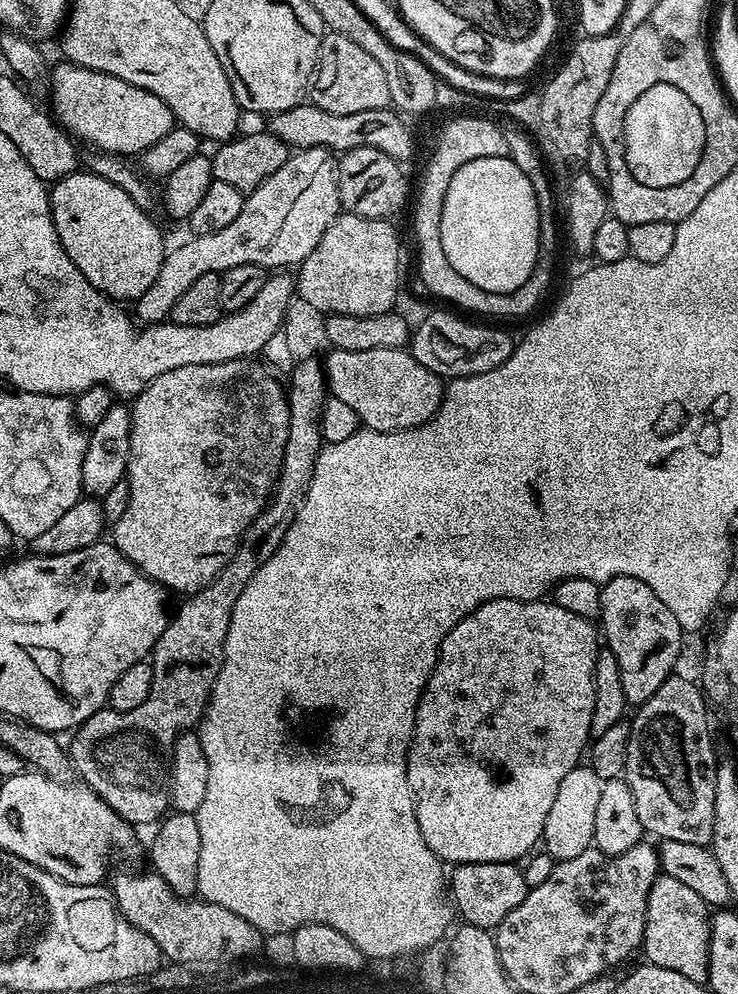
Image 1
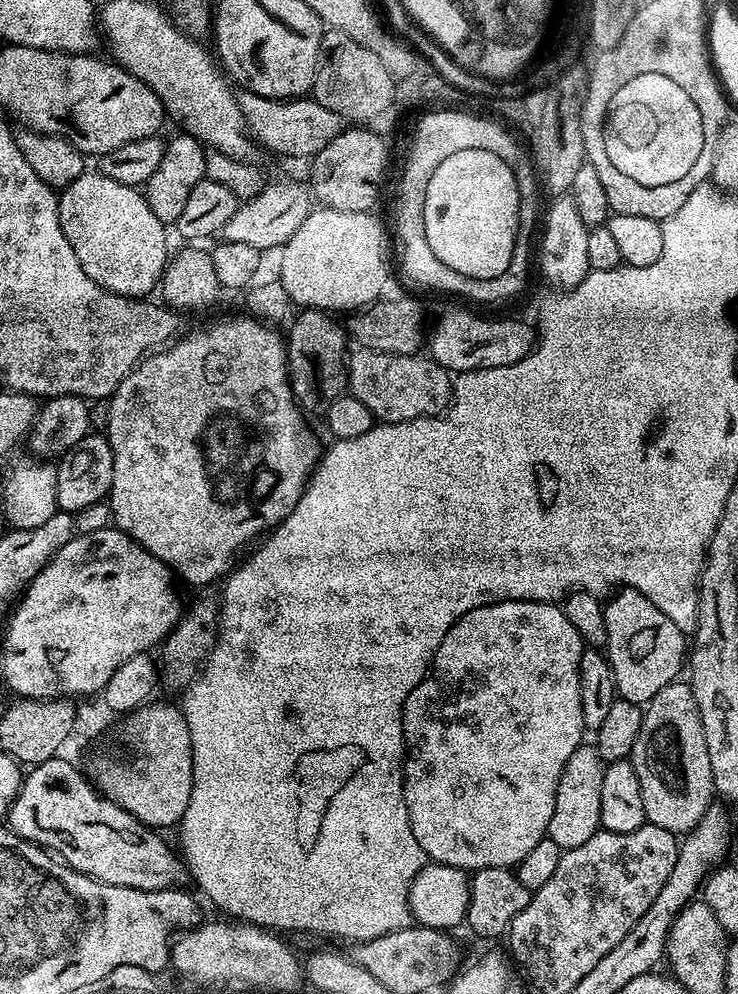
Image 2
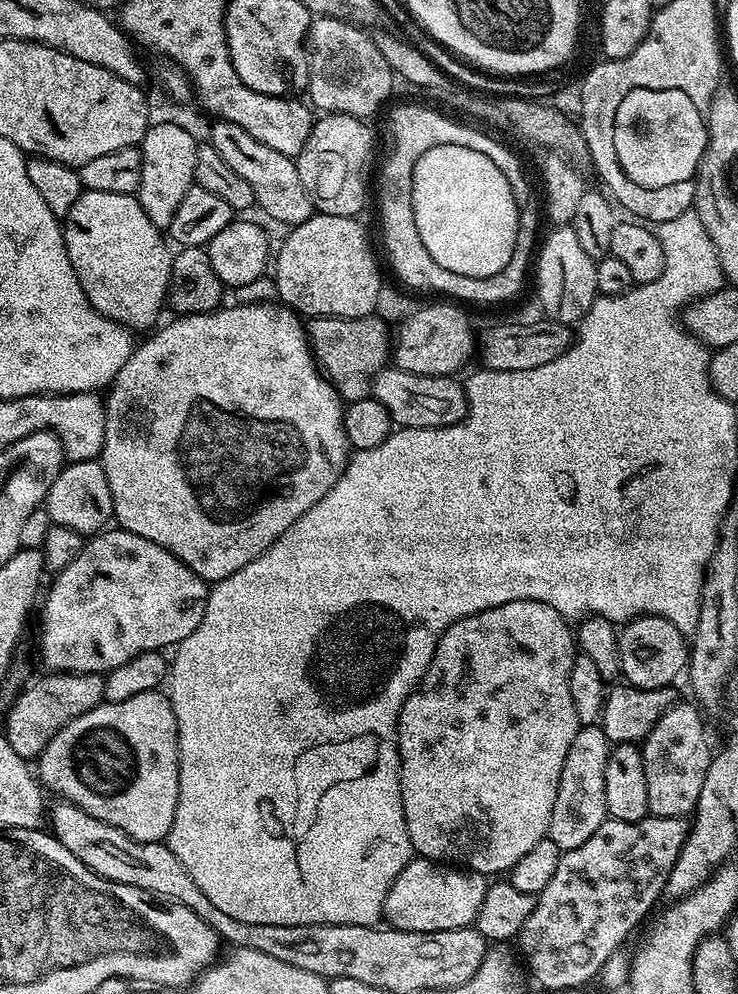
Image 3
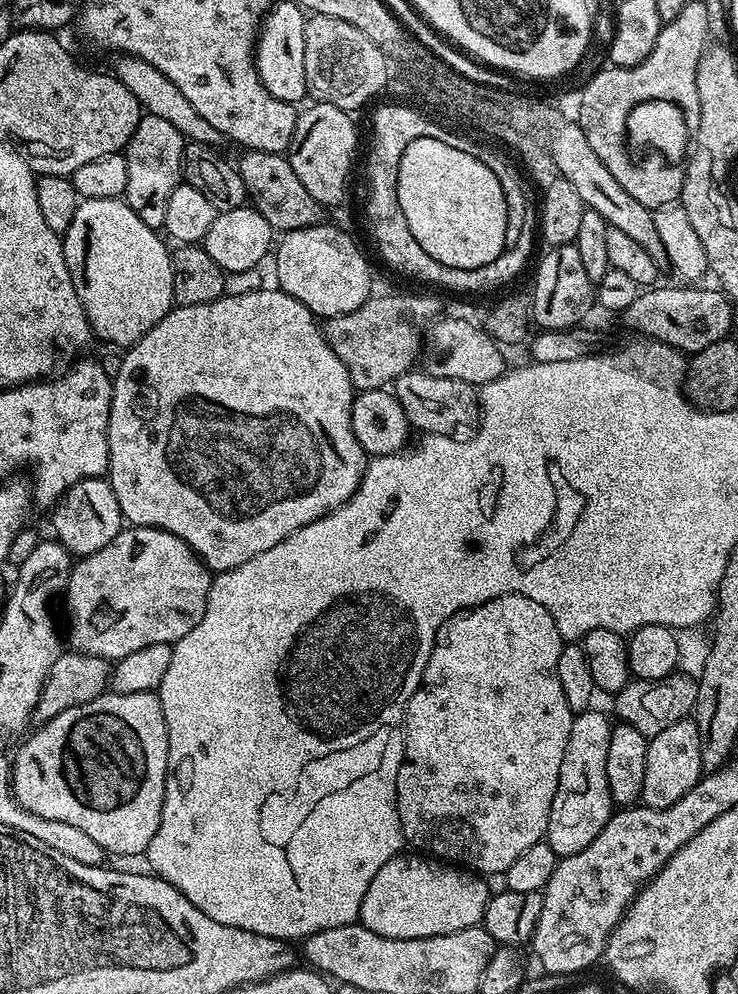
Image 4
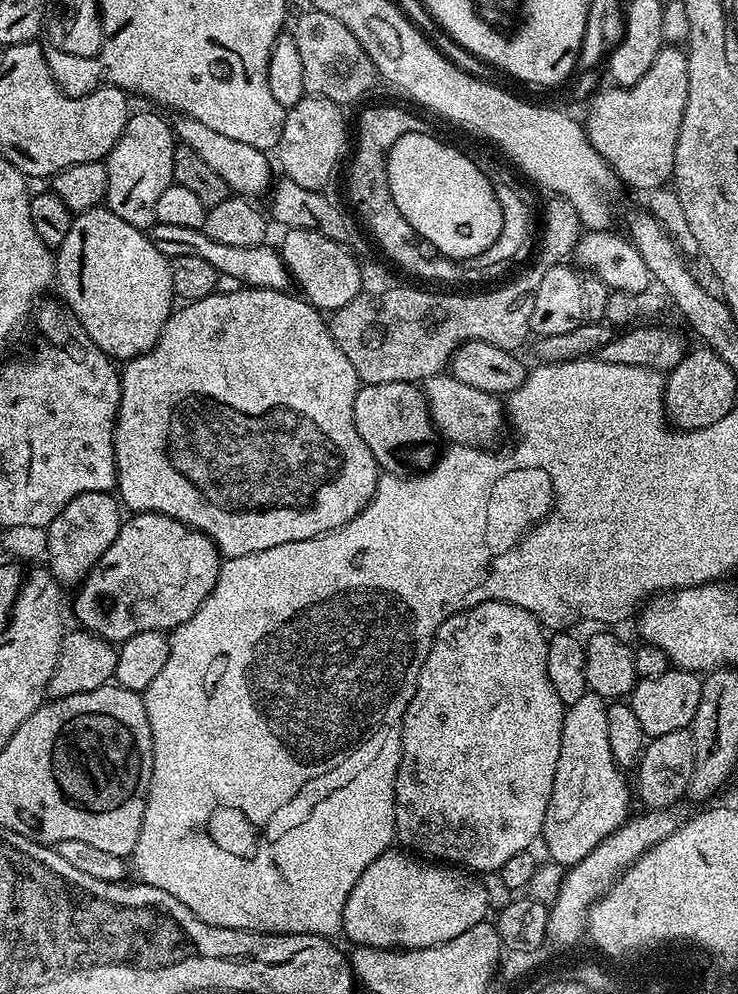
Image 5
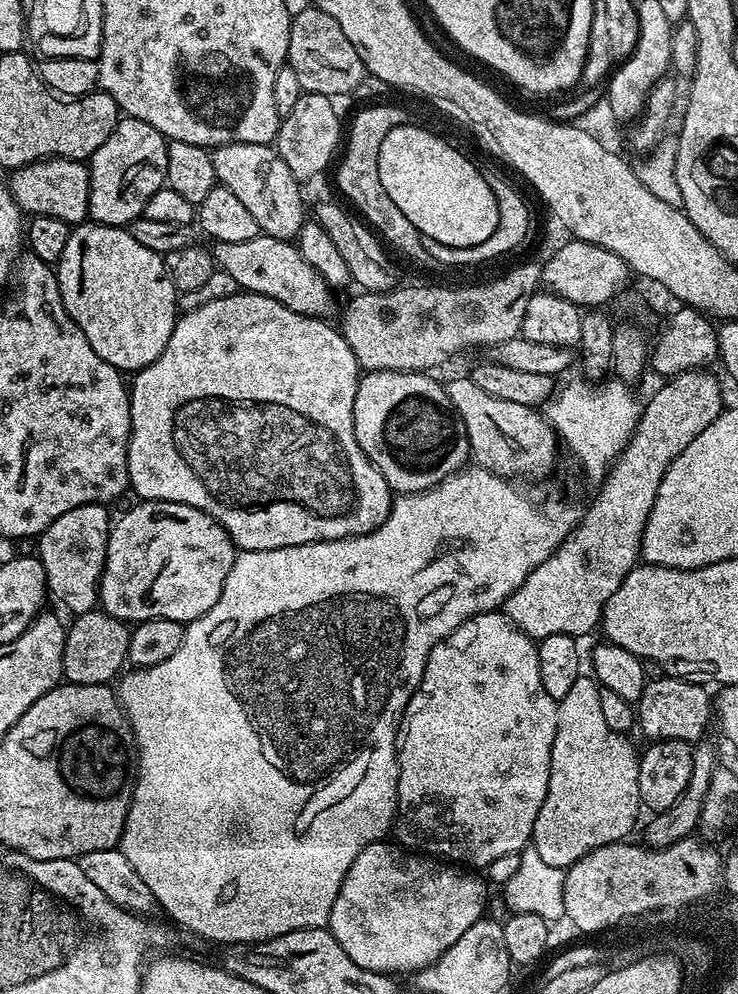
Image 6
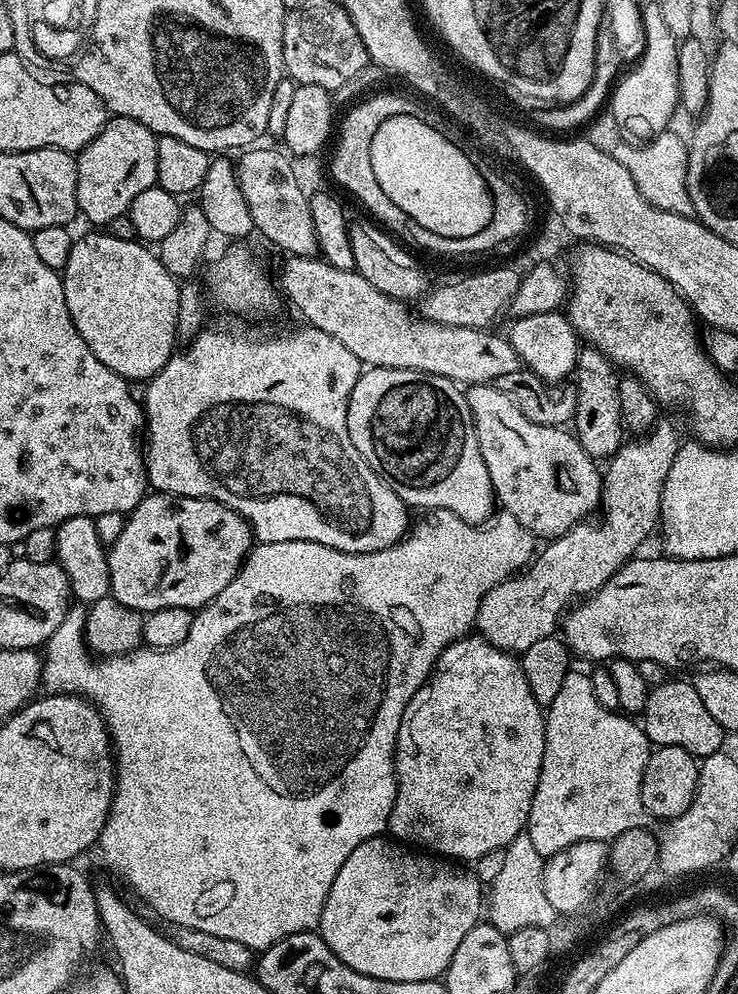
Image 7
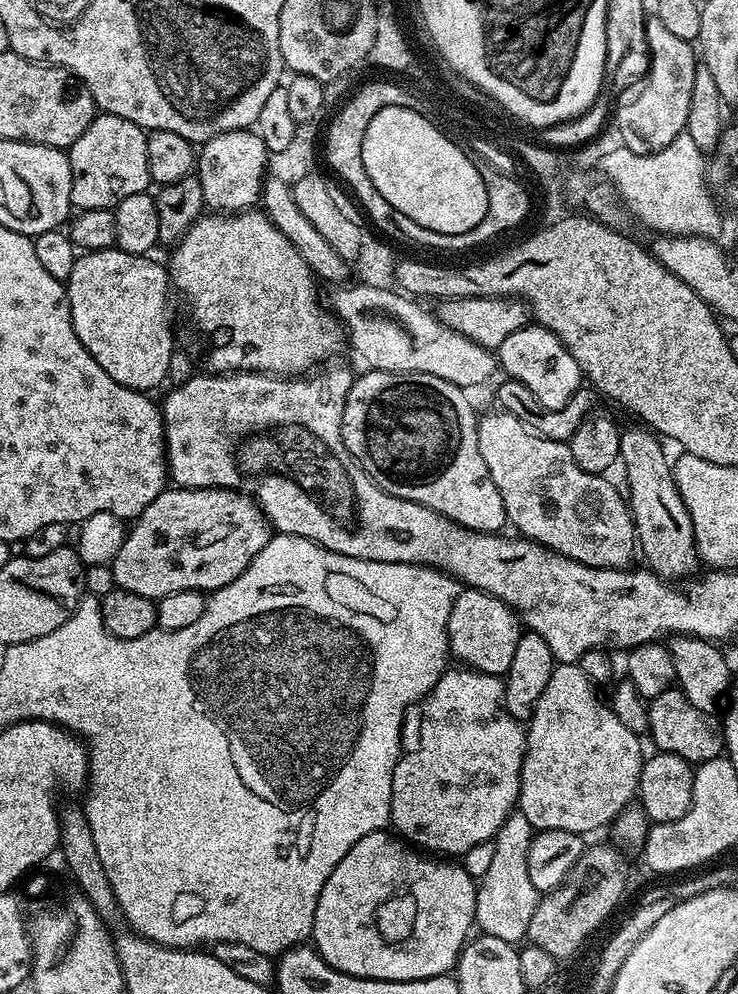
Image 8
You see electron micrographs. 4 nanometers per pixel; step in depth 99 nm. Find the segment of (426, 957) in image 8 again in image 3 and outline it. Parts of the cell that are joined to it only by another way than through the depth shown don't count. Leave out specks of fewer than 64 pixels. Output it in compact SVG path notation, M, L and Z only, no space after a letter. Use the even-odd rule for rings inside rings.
M414 858L394 878L386 894L383 919L407 932L441 932L475 925L489 881L485 873L461 870L444 862Z

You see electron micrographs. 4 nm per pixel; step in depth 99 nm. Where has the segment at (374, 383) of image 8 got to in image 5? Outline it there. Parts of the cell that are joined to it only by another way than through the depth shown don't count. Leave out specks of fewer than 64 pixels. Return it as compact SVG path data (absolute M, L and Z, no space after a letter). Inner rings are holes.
M386 382L365 384L356 391L354 422L362 442L370 446L377 465L388 474L416 474L432 467L437 459L438 429L428 413L428 399L416 384Z

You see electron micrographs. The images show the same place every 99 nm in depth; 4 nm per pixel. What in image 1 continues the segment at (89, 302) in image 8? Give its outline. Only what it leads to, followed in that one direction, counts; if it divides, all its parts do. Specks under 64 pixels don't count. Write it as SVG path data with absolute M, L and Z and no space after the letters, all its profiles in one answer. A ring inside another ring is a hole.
M77 170L51 185L50 199L54 230L70 262L99 292L117 302L136 302L150 289L165 257L164 236L126 190L91 170Z

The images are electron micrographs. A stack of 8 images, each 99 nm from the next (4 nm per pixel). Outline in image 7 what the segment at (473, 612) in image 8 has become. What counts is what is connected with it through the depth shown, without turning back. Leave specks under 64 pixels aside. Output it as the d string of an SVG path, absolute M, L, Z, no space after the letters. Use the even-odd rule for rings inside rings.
M663 420L655 423L645 434L624 442L607 461L608 469L605 467L602 472L599 515L581 520L579 525L569 530L565 536L557 536L551 542L545 543L548 545L545 548L543 545L542 551L523 574L503 580L483 596L478 606L474 628L487 644L502 648L505 652L522 654L530 650L534 642L557 635L558 625L569 607L568 600L587 598L597 592L606 581L614 578L614 574L623 564L627 564L639 553L636 551L647 542L648 535L657 531L664 479L670 474L670 466L674 466L674 458L680 452L682 443L682 437L676 433L675 426L670 421Z

